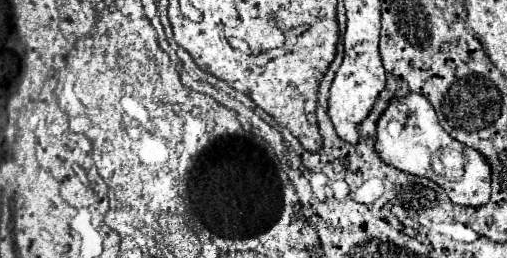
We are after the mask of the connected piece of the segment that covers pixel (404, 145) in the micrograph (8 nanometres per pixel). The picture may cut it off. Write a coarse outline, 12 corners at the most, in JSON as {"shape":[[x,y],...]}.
{"shape":[[393,99],[377,123],[387,165],[457,205],[491,195],[491,167],[451,139],[433,105]]}

